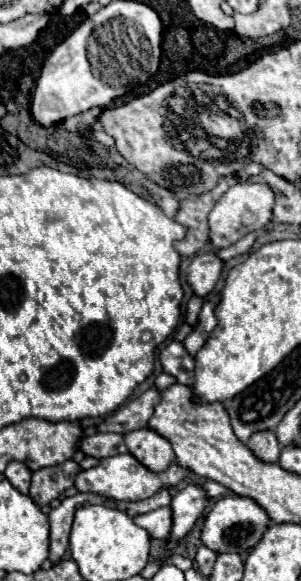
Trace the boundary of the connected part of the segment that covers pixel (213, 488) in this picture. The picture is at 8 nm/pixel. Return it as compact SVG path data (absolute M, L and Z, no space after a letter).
M206 481L206 483L202 485L202 489L204 489L204 491L206 491L206 495L208 495L208 497L212 497L212 499L218 499L218 497L222 497L222 495L228 495L228 493L230 493L224 485L220 485L220 483L216 483L216 481Z

